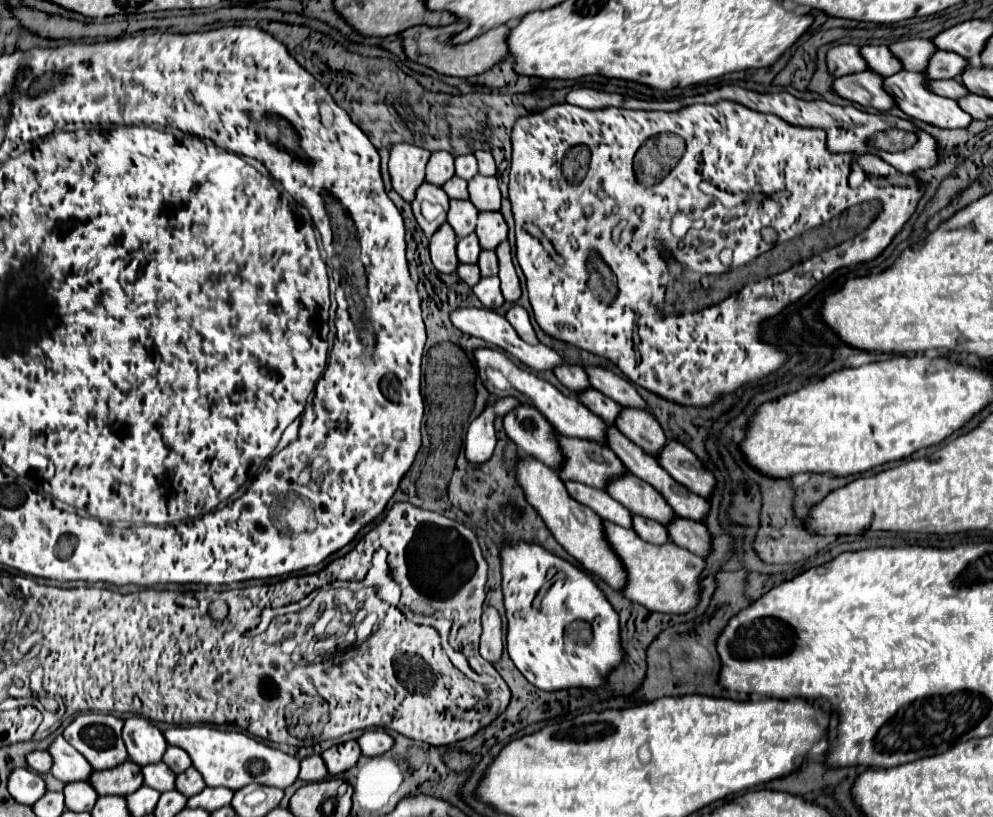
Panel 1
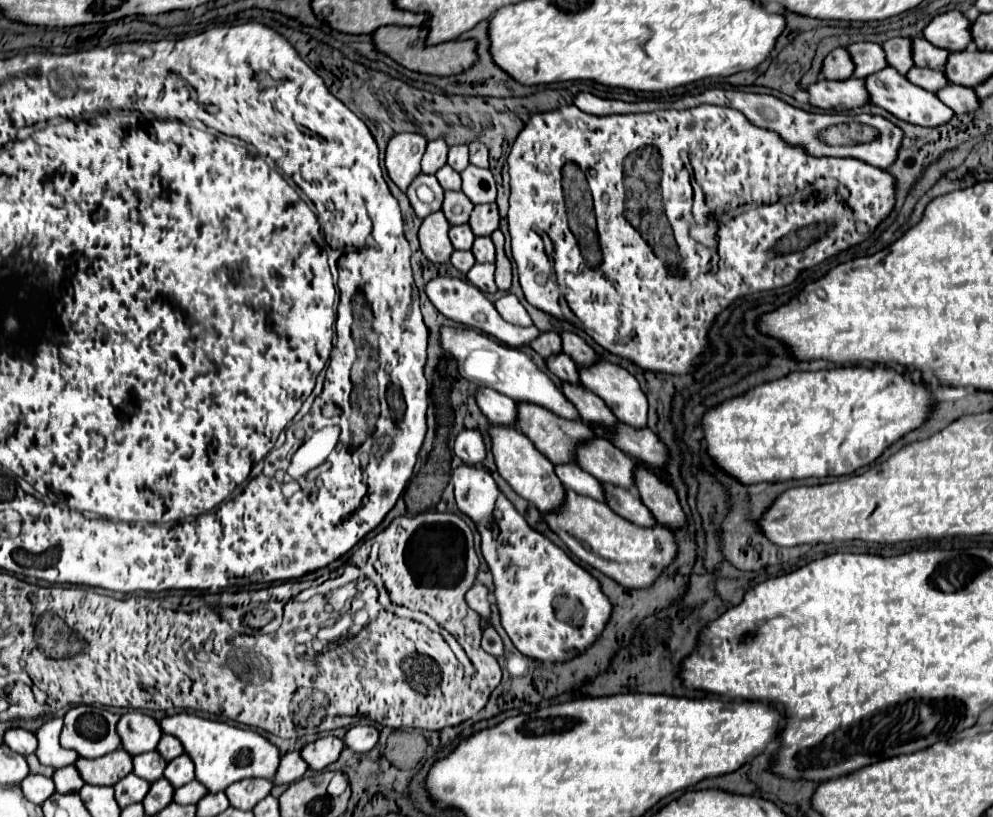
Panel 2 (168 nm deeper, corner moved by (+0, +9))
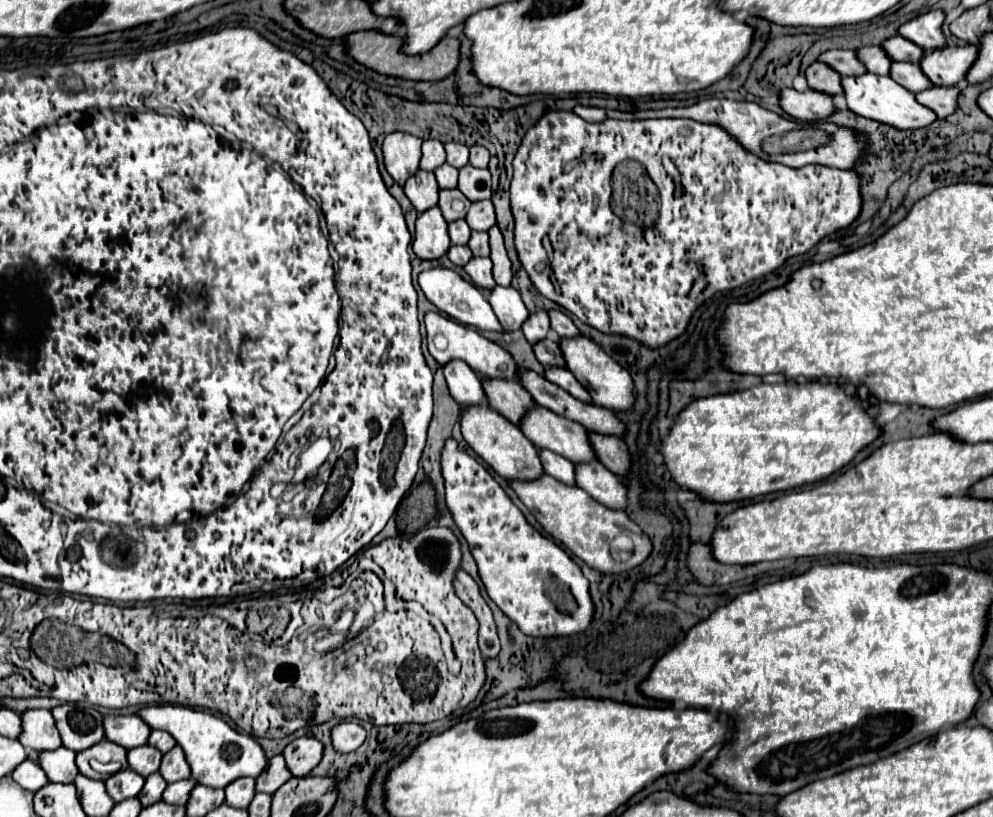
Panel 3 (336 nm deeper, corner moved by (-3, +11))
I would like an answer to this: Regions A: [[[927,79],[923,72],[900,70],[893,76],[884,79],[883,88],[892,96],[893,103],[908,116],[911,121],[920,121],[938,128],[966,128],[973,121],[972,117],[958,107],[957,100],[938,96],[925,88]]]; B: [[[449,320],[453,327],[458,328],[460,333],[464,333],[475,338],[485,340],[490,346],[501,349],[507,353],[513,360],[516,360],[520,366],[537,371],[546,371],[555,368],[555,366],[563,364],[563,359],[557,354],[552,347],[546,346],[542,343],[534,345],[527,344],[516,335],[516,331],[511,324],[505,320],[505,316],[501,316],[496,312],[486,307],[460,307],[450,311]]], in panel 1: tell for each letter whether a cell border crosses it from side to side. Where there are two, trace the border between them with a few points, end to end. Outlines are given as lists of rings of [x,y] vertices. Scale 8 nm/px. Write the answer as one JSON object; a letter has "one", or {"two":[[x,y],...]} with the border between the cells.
{"A":"one","B":"one"}

